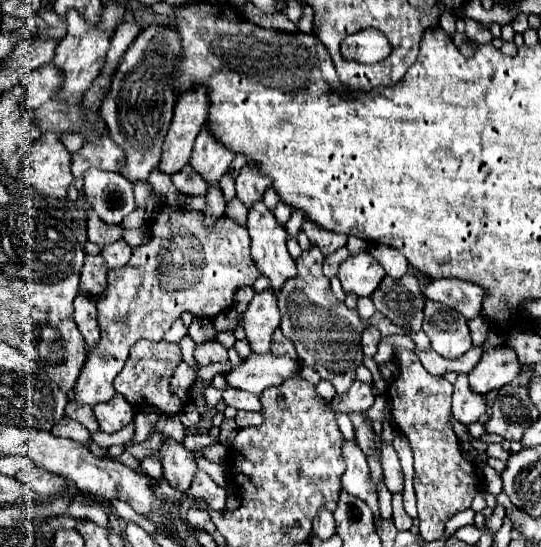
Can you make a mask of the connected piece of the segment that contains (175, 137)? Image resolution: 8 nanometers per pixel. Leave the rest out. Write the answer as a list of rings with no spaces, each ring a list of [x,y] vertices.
[[[189,88],[187,92],[181,92],[175,106],[173,122],[163,142],[163,158],[159,164],[161,172],[179,172],[189,162],[195,138],[201,132],[207,114],[209,92],[205,92],[205,88]]]

